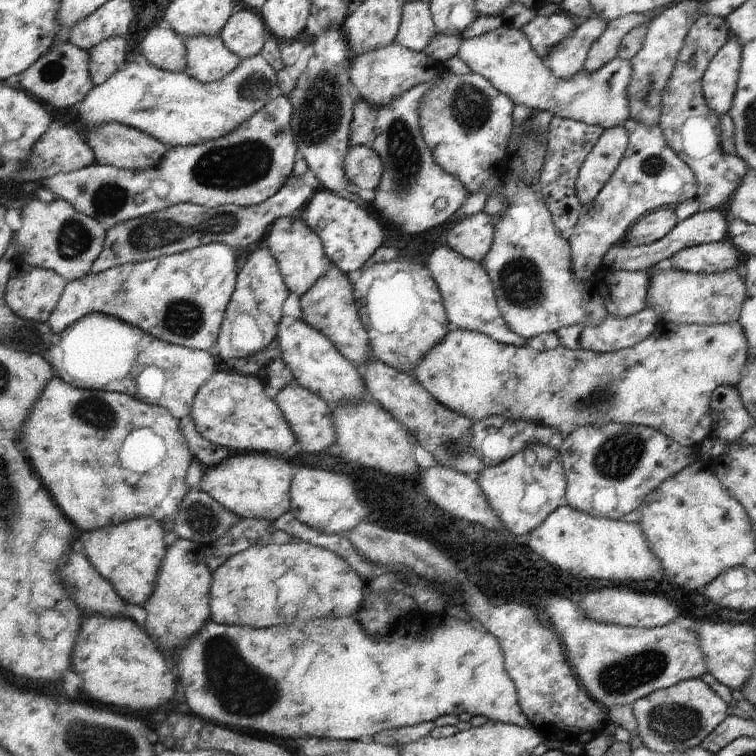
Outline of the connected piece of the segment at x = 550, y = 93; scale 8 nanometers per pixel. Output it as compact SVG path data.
M503 26L477 37L462 39L458 58L470 67L472 73L483 76L496 90L514 102L532 110L548 111L553 116L580 121L609 129L621 126L630 114L628 84L632 76L630 61L616 57L596 72L582 69L572 78L556 78L546 63L532 48L521 29Z

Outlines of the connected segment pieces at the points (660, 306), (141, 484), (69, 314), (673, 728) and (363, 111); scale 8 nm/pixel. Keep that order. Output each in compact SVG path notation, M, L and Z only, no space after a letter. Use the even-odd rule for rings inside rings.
M660 266L649 270L647 307L661 320L674 324L713 325L736 322L746 298L745 280L736 270L722 274L694 274L673 267Z
M58 375L46 384L42 398L38 398L34 408L30 410L30 418L26 418L18 436L26 444L28 460L32 462L36 474L40 474L43 486L62 509L65 517L74 522L80 532L114 526L134 518L150 517L165 528L168 544L175 538L171 528L184 496L191 491L186 484L186 470L192 464L192 456L188 454L189 446L182 434L180 421L164 407L146 403L138 397L124 393L73 387L66 384L66 378ZM143 428L151 428L166 444L164 472L134 474L130 470L124 470L118 462L118 452L126 436Z
M210 243L136 264L114 266L100 274L88 273L78 280L67 281L64 292L46 323L53 333L59 334L87 314L104 313L115 316L162 342L209 352L217 342L218 331L235 289L238 274L236 268L236 256L232 248L225 244Z
M702 679L685 680L674 686L657 690L631 705L637 720L636 732L644 746L658 753L682 752L698 746L728 715L728 705Z
M442 75L436 76L430 82L424 82L414 86L390 102L388 106L370 106L368 102L359 99L354 105L353 119L350 123L349 146L366 146L374 150L382 161L381 181L376 189L376 196L371 205L375 207L380 219L385 226L398 228L404 234L414 236L414 234L427 233L432 228L442 226L458 210L466 203L469 197L466 186L452 174L448 174L442 170L436 162L430 149L427 147L426 141L423 139L422 131L420 130L420 114L418 114L419 106L421 105L424 94L434 86ZM438 198L446 199L446 207L443 210L437 210L434 202Z

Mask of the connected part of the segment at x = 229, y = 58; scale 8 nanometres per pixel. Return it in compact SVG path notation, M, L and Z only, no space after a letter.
M216 36L181 37L186 50L186 74L202 84L218 82L238 68L240 59Z

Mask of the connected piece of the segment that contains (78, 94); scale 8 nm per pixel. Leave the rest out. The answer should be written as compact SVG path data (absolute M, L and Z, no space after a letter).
M70 41L57 42L47 53L44 53L34 64L30 65L20 76L19 88L29 92L39 101L56 106L70 108L81 103L86 94L92 90L93 84L88 70L90 54Z

